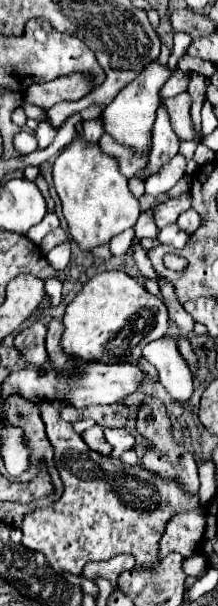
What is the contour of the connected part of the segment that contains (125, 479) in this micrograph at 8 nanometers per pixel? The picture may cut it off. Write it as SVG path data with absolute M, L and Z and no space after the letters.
M41 403L39 409L41 409L41 419L45 421L45 427L47 427L47 437L49 437L53 449L55 449L55 467L57 467L57 471L59 471L59 475L61 475L61 481L63 481L63 495L61 495L61 499L55 501L53 505L41 507L41 509L33 509L33 511L29 511L29 513L23 517L23 525L21 525L21 531L23 531L23 545L25 545L27 549L33 549L33 551L43 553L43 555L49 559L49 563L53 565L53 569L55 569L57 573L81 575L81 571L83 571L83 567L85 567L87 563L91 563L91 561L109 561L109 559L113 559L115 555L121 555L121 553L131 553L137 561L141 561L141 567L151 567L153 561L155 561L157 549L159 549L159 539L161 539L161 535L165 533L167 521L169 521L173 515L177 515L177 513L183 513L183 511L189 511L189 509L197 509L197 507L199 507L199 501L201 501L199 495L191 495L191 493L183 491L183 487L179 487L177 481L173 481L173 479L161 479L159 475L155 475L153 471L147 471L147 469L141 467L141 465L125 465L121 459L113 459L113 457L99 455L97 451L93 451L93 449L89 449L89 447L85 445L85 441L81 439L79 433L75 433L75 429L73 429L71 423L67 423L67 421L61 419L59 409L57 409L53 403Z

